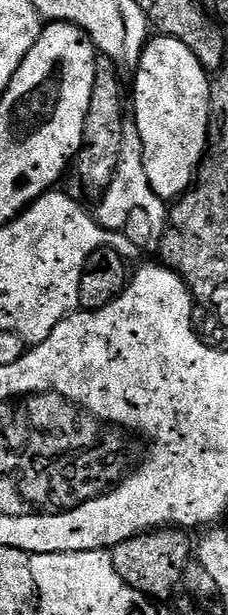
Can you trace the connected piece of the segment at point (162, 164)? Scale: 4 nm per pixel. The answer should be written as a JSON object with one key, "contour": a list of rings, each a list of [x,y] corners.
{"contour":[[[157,34],[149,39],[141,53],[140,62],[135,66],[136,81],[130,85],[130,111],[136,114],[134,125],[138,129],[138,137],[144,150],[144,168],[150,189],[159,199],[175,201],[192,186],[200,162],[208,150],[208,118],[210,117],[210,82],[209,72],[178,41],[169,35]]]}

